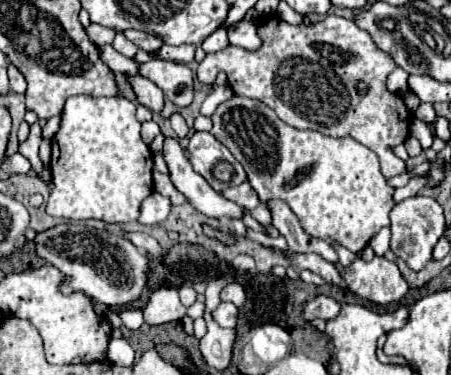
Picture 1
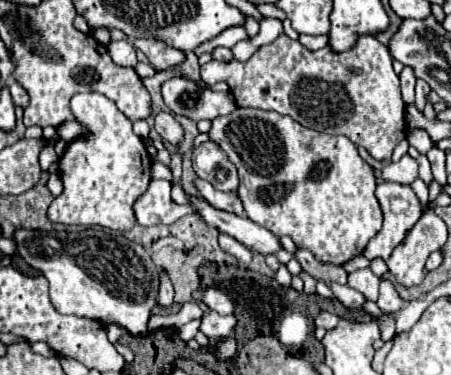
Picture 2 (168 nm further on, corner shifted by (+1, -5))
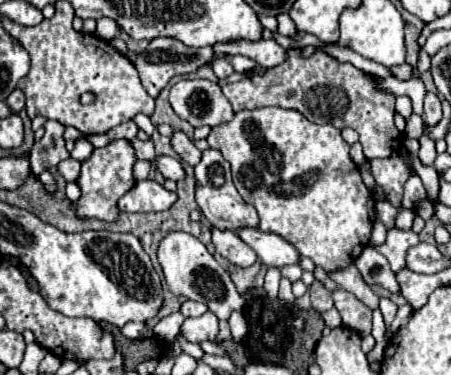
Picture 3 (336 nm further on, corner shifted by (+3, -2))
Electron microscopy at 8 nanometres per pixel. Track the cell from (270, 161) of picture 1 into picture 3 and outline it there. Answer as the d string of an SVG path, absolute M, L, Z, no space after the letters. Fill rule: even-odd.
M274 106L240 110L224 126L214 126L206 140L230 162L236 190L258 210L260 230L276 232L326 272L350 266L368 246L376 202L350 158L350 144L332 124L318 126L296 110ZM280 184L300 188L274 188Z

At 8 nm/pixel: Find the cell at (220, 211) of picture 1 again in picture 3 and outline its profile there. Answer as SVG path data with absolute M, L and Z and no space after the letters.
M244 228L244 230L234 230L254 252L256 256L266 264L266 266L276 266L282 268L284 264L296 264L300 254L298 250L286 242L284 238L280 238L278 234L272 232L264 232L260 228L252 230L252 228Z

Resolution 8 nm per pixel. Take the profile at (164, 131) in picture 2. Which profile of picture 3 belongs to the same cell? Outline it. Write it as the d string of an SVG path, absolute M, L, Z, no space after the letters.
M174 130L172 132L172 142L170 144L172 144L174 152L182 160L186 160L190 166L196 166L200 162L200 150L190 142L190 138L182 130Z

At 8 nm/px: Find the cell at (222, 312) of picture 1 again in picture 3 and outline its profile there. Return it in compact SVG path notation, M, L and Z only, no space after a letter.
M206 312L198 318L186 318L180 330L190 342L196 342L196 344L204 340L214 342L218 336L218 318L212 312Z

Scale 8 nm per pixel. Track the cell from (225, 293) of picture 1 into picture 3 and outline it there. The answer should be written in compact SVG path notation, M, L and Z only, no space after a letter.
M170 232L158 248L158 262L166 274L168 288L176 296L184 296L188 300L196 300L208 306L210 312L214 312L220 320L228 320L234 310L242 310L246 300L236 290L236 286L230 280L230 274L212 258L212 254L206 250L206 246L186 234L186 232Z

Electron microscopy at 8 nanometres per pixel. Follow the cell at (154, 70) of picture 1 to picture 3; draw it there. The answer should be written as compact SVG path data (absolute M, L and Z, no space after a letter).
M180 80L170 88L170 104L174 112L198 126L218 126L228 122L234 112L220 86L210 80Z

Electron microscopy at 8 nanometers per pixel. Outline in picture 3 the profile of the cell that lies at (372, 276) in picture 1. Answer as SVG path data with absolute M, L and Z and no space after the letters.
M380 298L380 310L382 310L382 314L384 314L386 324L390 324L390 322L394 320L396 312L398 312L398 306L396 306L390 298Z

